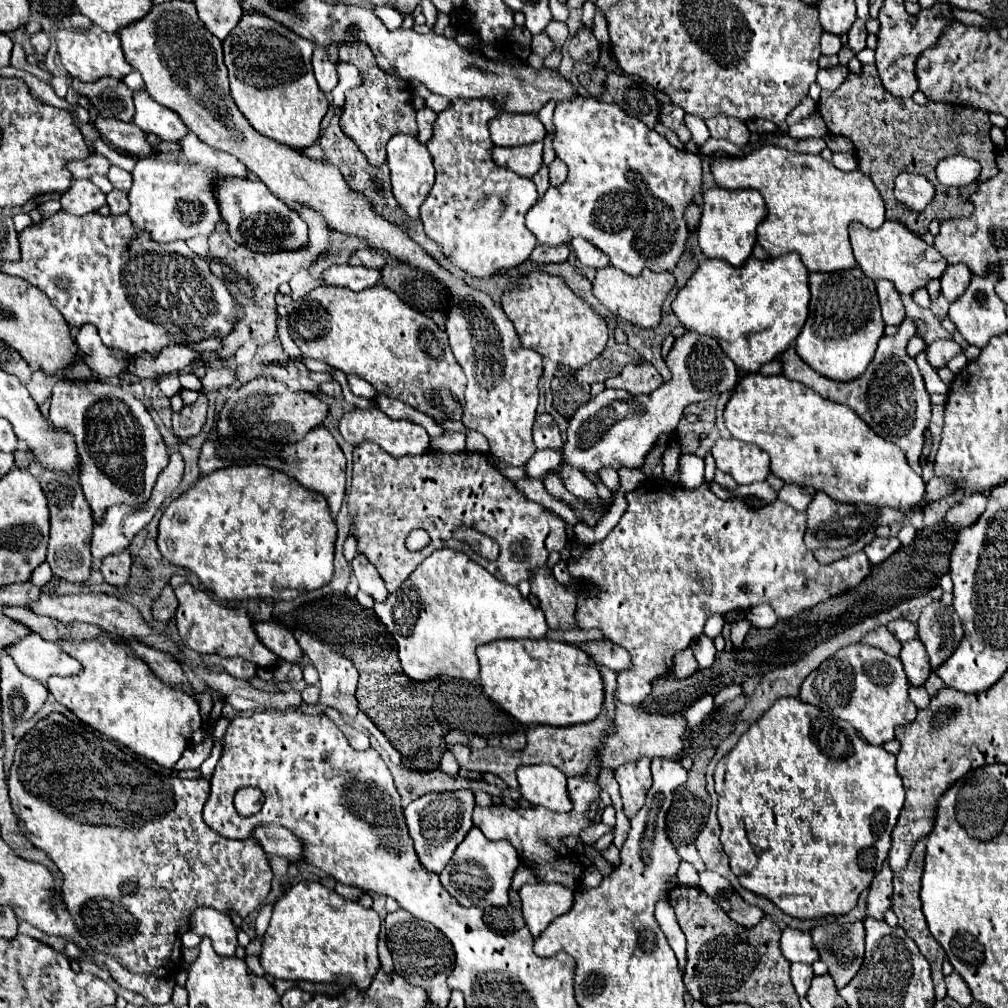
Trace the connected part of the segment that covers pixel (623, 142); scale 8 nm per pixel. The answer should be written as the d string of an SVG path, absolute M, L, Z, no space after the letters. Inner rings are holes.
M579 96L571 102L559 102L553 120L557 128L553 148L569 166L569 176L559 188L549 188L525 216L527 228L535 234L537 242L559 246L581 236L605 252L611 258L611 266L631 276L645 268L653 272L675 270L689 238L683 212L693 202L695 194L701 194L701 158L673 148L641 120L627 116L615 104L605 104L595 98Z

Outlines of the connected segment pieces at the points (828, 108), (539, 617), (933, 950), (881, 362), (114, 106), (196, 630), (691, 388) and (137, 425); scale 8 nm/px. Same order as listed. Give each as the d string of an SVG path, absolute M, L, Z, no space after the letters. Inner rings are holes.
M871 64L871 66L863 66L863 72L861 76L857 74L849 74L849 78L835 90L835 92L821 92L821 100L817 104L827 128L831 134L843 134L847 136L853 146L855 146L855 154L857 154L857 162L859 162L859 170L865 172L867 176L871 176L871 180L875 182L877 190L881 192L883 200L885 200L885 208L887 208L887 220L899 220L905 228L909 228L911 232L915 232L917 236L923 236L929 232L929 224L933 222L935 218L935 208L939 208L939 216L941 212L945 212L945 202L949 196L957 196L957 200L953 202L955 204L955 216L959 208L965 208L965 216L971 212L971 196L973 192L977 190L977 186L989 178L993 178L999 170L997 170L997 164L995 164L995 146L989 138L989 130L991 130L991 120L989 120L989 114L983 112L983 110L975 110L975 108L955 108L951 104L937 104L937 102L929 102L925 106L919 106L915 104L913 100L899 100L897 96L891 96L889 92L883 92L883 84L879 84L879 74L877 74L877 68ZM953 154L963 154L963 156L969 156L969 158L975 158L979 164L981 164L981 174L979 178L965 186L965 188L951 188L951 186L943 186L939 184L937 176L935 176L935 168L937 164L947 158L947 156L953 156ZM901 172L913 172L913 174L921 174L925 176L933 186L935 186L935 198L931 200L931 204L923 210L923 212L909 212L901 202L897 202L897 198L893 196L893 182L895 178L901 174Z
M455 550L433 552L401 586L399 592L387 596L385 602L375 604L375 614L387 626L399 648L399 660L403 672L417 682L427 682L439 676L475 680L479 678L479 664L475 650L477 646L501 638L545 638L549 626L541 610L531 606L527 598L521 596L517 586L495 580L483 566L473 562L467 554Z
M919 840L913 848L913 854L909 858L909 864L903 872L897 872L895 878L893 878L893 886L895 886L895 892L893 892L893 912L897 914L899 918L899 926L903 926L907 930L907 934L913 938L913 942L919 946L919 950L923 952L923 956L927 958L927 962L931 964L931 970L933 970L933 984L935 984L935 998L941 1000L945 998L947 994L947 988L945 988L945 980L943 980L943 972L941 972L941 964L945 960L945 952L941 948L941 944L931 936L929 928L927 928L927 922L925 922L925 916L921 912L921 900L919 900L919 888L921 888L921 874L923 874L923 864L925 864L925 840Z
M907 318L901 322L899 332L895 336L883 336L879 340L879 348L877 348L875 358L871 360L869 368L865 370L863 376L859 376L857 380L851 380L851 382L835 382L835 380L829 380L825 376L817 374L813 368L809 368L797 356L793 346L781 354L781 362L783 362L783 374L787 378L797 380L801 384L807 384L809 388L813 388L823 398L829 398L833 402L849 406L875 432L879 432L879 436L893 440L899 448L903 448L911 468L917 474L921 474L919 458L921 458L925 432L927 432L929 422L931 422L931 400L929 400L929 394L925 390L925 384L923 384L923 378L919 374L915 360L909 358L905 352L911 336L915 336L915 324Z
M101 78L93 84L83 84L81 80L71 80L73 90L79 96L89 98L95 110L103 118L117 118L121 122L131 122L135 108L133 108L133 92L127 88L123 80L115 78Z
M183 584L175 588L175 594L179 600L175 622L179 628L179 636L187 648L199 654L217 654L221 658L241 656L259 668L273 668L279 664L279 658L269 648L265 648L257 638L245 608L223 606L215 602L207 592L195 590L191 584Z
M687 330L675 340L671 352L665 358L671 380L659 386L647 396L637 396L627 390L603 390L593 396L587 404L579 406L569 420L567 442L559 452L537 450L535 456L525 464L531 478L545 478L555 474L563 464L579 468L581 472L597 474L601 468L629 468L639 470L645 462L647 452L653 448L661 434L671 434L679 424L683 410L689 404L717 398L721 392L733 390L737 384L737 368L729 356L721 350L719 342L707 334Z
M95 376L81 382L65 378L53 386L49 420L55 428L65 428L75 436L77 452L81 456L77 476L95 520L101 520L101 514L109 506L141 506L149 500L169 456L157 424L141 400L121 386L99 382Z

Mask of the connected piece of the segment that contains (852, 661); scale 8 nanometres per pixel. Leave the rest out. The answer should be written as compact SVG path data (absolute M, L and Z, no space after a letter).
M851 644L837 650L803 680L799 700L853 724L871 744L883 746L895 738L893 730L897 726L909 724L917 716L917 708L907 690L909 682L897 656L889 656L867 644Z

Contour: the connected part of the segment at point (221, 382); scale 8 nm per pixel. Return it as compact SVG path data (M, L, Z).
M209 368L207 374L201 378L201 388L199 394L203 396L211 396L213 392L217 392L219 388L229 386L235 380L235 372L229 368Z

